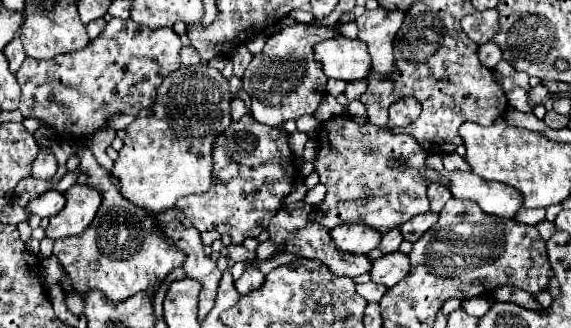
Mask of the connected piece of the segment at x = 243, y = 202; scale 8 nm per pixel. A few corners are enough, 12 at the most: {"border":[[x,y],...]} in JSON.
{"border":[[245,115],[213,185],[175,207],[233,243],[267,229],[297,167],[289,133]]}

